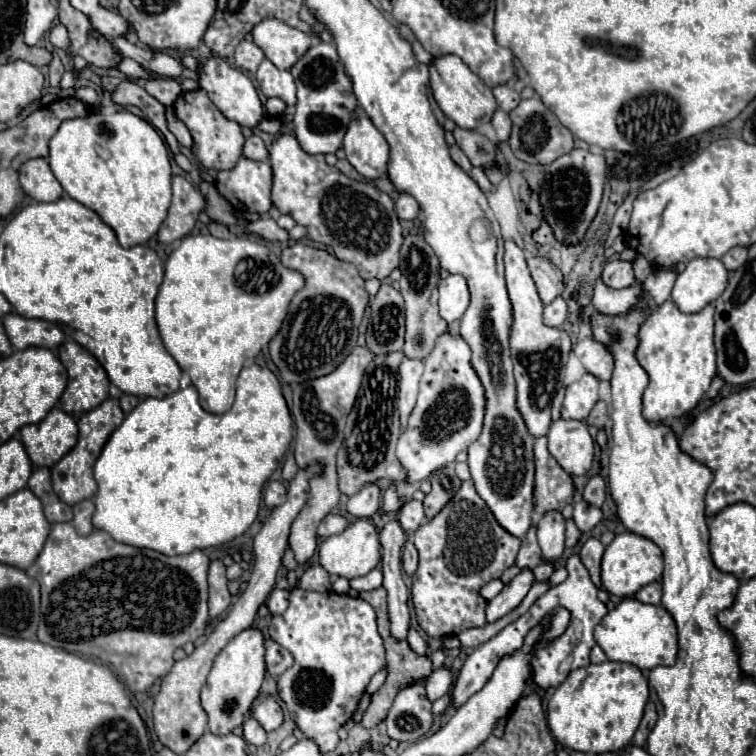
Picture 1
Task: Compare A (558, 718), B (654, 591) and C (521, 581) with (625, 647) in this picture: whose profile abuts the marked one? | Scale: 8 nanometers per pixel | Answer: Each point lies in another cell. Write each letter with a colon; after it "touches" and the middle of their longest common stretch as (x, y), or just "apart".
A: touches (626, 662)
B: touches (646, 602)
C: apart

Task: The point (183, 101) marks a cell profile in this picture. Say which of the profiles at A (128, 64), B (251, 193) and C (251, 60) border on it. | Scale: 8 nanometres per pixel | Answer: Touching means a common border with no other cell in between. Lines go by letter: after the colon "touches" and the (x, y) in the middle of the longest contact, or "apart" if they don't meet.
A: apart
B: touches (231, 168)
C: apart

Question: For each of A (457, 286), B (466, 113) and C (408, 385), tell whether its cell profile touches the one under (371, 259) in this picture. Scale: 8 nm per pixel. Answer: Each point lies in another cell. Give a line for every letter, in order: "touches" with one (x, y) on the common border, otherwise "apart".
A: apart
B: apart
C: apart

